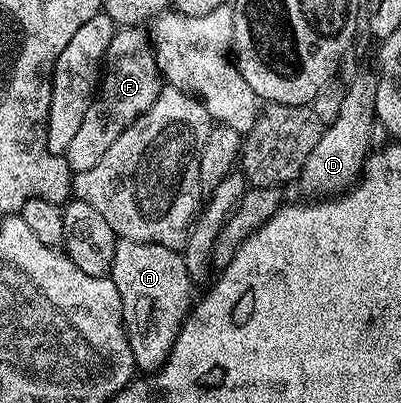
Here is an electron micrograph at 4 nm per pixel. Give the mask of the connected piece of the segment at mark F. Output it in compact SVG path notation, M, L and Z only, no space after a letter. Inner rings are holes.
M123 27L116 31L108 45L102 71L96 98L64 154L66 163L75 174L92 169L112 147L113 141L120 137L120 133L150 109L164 89L149 34L140 27Z

